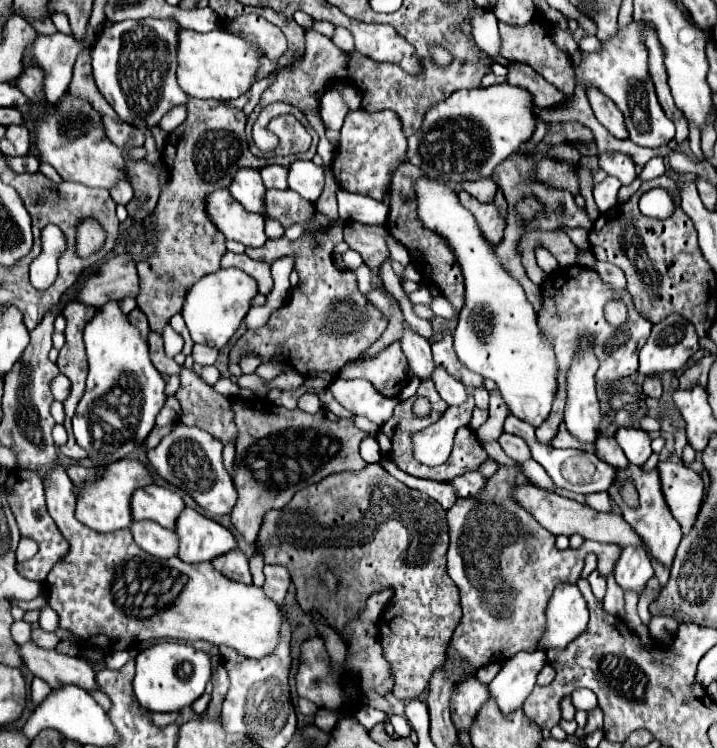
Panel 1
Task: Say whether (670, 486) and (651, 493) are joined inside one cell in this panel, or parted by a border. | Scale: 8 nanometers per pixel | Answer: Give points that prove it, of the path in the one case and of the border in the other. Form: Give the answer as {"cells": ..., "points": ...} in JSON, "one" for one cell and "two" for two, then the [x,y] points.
{"cells":"two","points":[[656,469],[659,473],[663,498],[671,514],[679,522],[682,533],[684,533]]}

